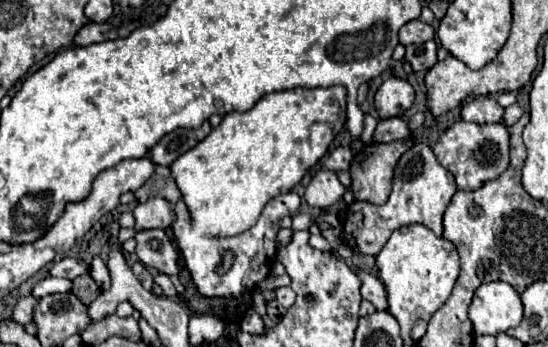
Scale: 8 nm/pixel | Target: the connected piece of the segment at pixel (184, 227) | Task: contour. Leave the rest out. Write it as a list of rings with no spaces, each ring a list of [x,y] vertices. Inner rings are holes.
[[[287,192],[287,194],[279,194],[273,200],[267,202],[267,206],[263,208],[259,220],[255,226],[251,226],[247,232],[241,232],[237,236],[227,236],[227,238],[211,238],[211,236],[201,236],[199,232],[193,230],[191,226],[191,216],[189,210],[185,206],[183,200],[179,200],[175,204],[175,212],[177,212],[177,220],[173,222],[173,232],[177,238],[177,246],[185,258],[185,264],[191,272],[191,278],[199,290],[201,296],[213,298],[213,296],[239,296],[243,292],[243,280],[249,272],[251,260],[255,258],[259,244],[263,244],[263,238],[267,236],[277,236],[279,232],[279,222],[283,216],[295,214],[299,210],[299,196],[295,192]]]

